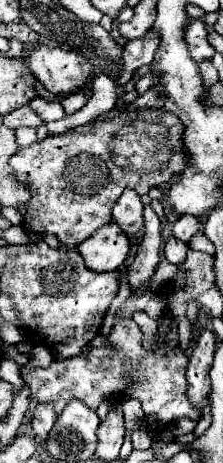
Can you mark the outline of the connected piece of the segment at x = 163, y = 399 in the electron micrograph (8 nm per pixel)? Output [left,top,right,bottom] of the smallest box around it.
[21,317,201,433]

